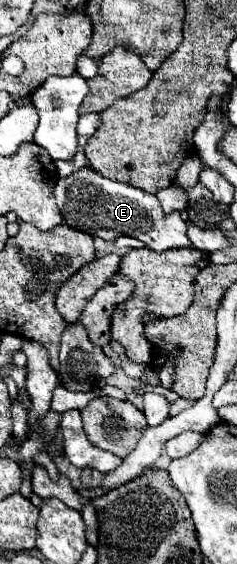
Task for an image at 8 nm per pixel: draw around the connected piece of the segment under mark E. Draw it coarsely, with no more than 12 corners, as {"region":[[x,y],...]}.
{"region":[[91,167],[59,179],[65,223],[93,237],[193,247],[179,211]]}

